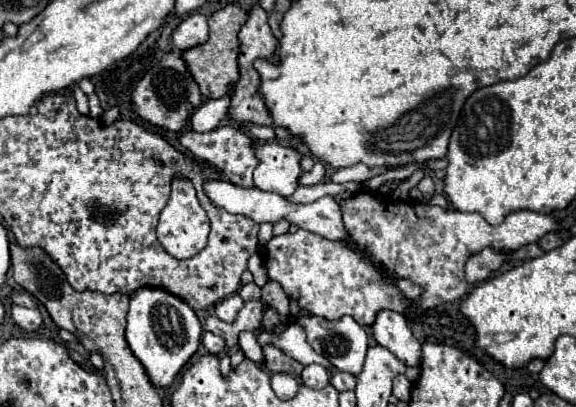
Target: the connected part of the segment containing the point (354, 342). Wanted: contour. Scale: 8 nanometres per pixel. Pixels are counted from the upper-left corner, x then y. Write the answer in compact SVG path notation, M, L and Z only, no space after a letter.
M291 302L291 318L297 320L297 324L305 330L307 334L307 342L311 344L311 348L317 354L323 354L337 370L343 372L351 372L351 374L359 374L359 370L363 370L363 362L365 362L365 354L367 354L367 332L363 326L359 326L351 316L341 316L339 320L325 320L321 316L301 316L299 308L295 302Z

